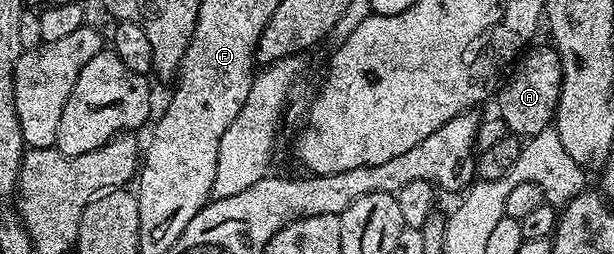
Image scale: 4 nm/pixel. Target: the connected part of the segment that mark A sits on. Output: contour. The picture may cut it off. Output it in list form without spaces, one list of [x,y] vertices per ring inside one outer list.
[[[542,44],[528,49],[514,63],[510,73],[506,75],[507,83],[499,94],[498,117],[502,118],[508,131],[515,136],[530,136],[548,129],[555,121],[555,109],[559,107],[563,83],[561,60],[554,45]]]

